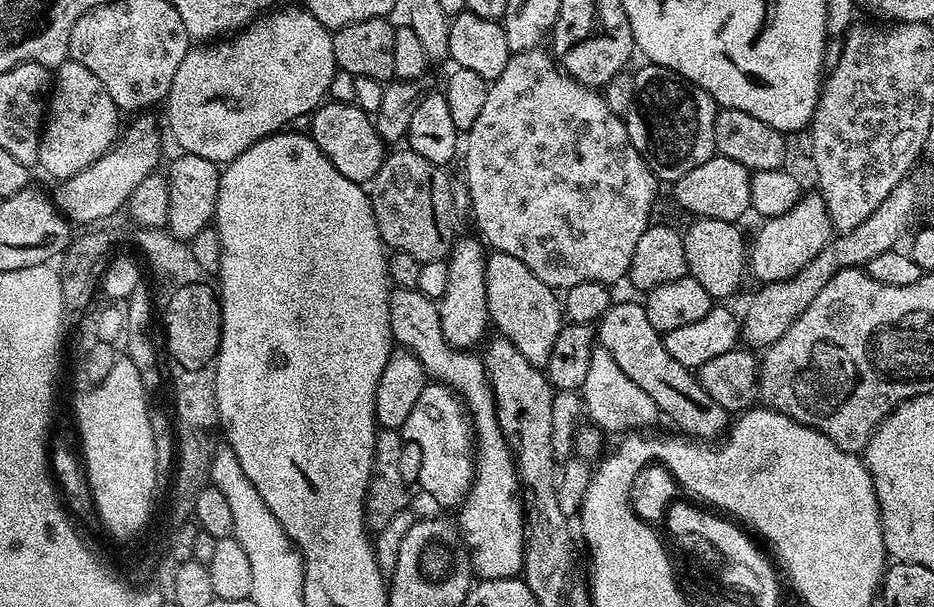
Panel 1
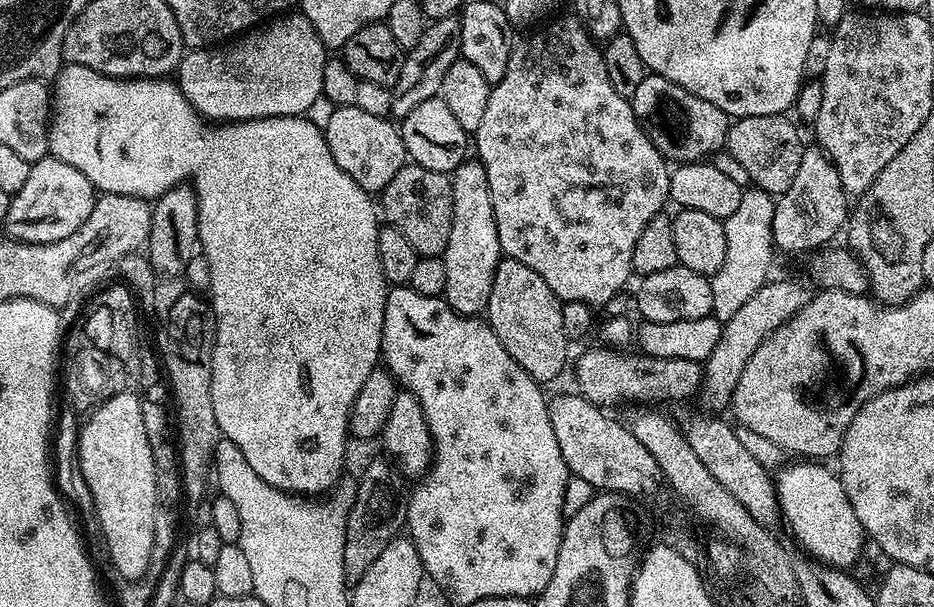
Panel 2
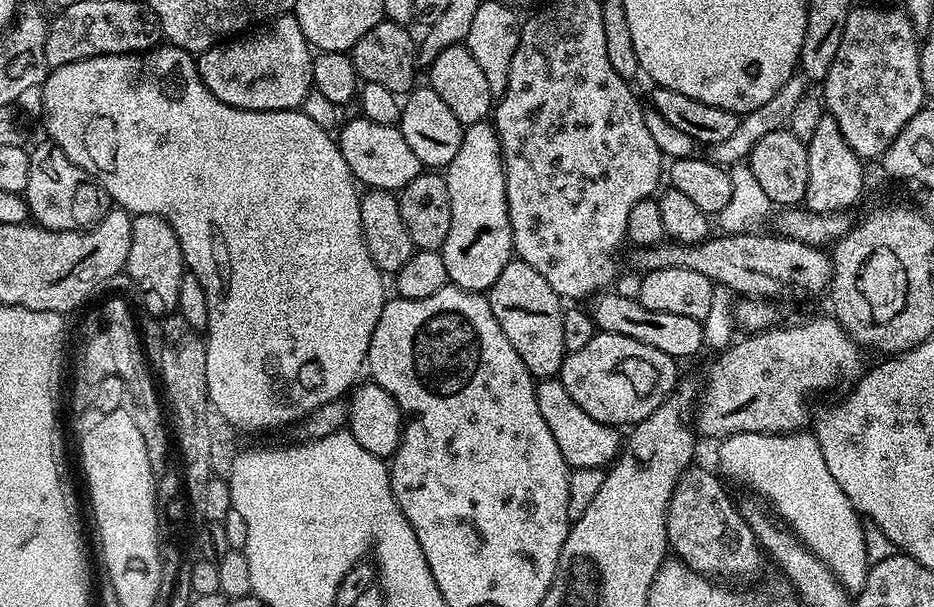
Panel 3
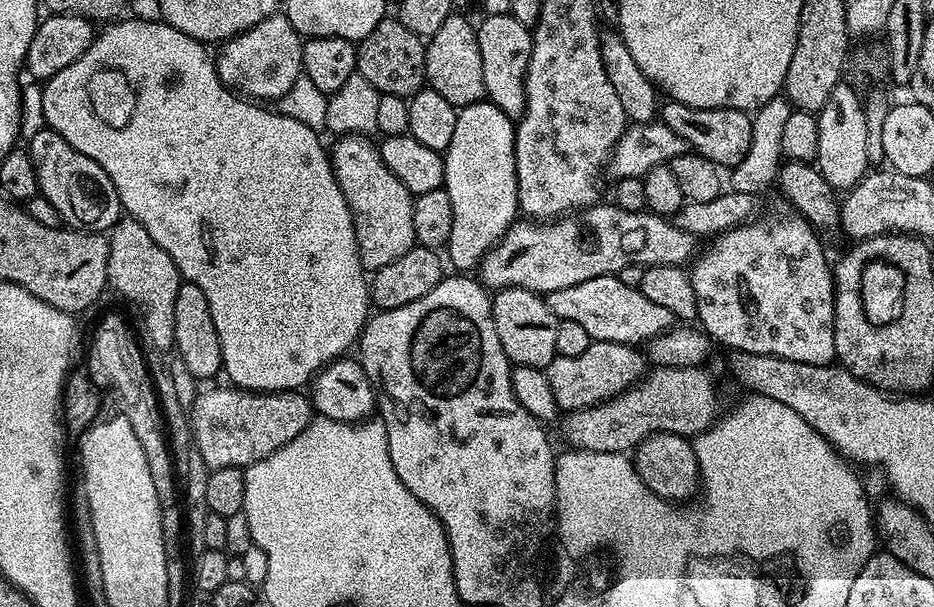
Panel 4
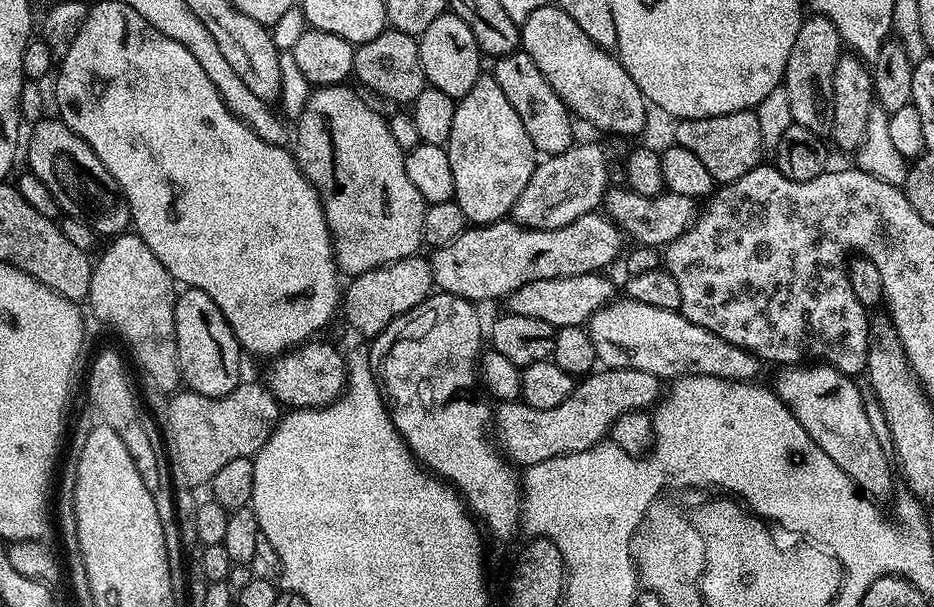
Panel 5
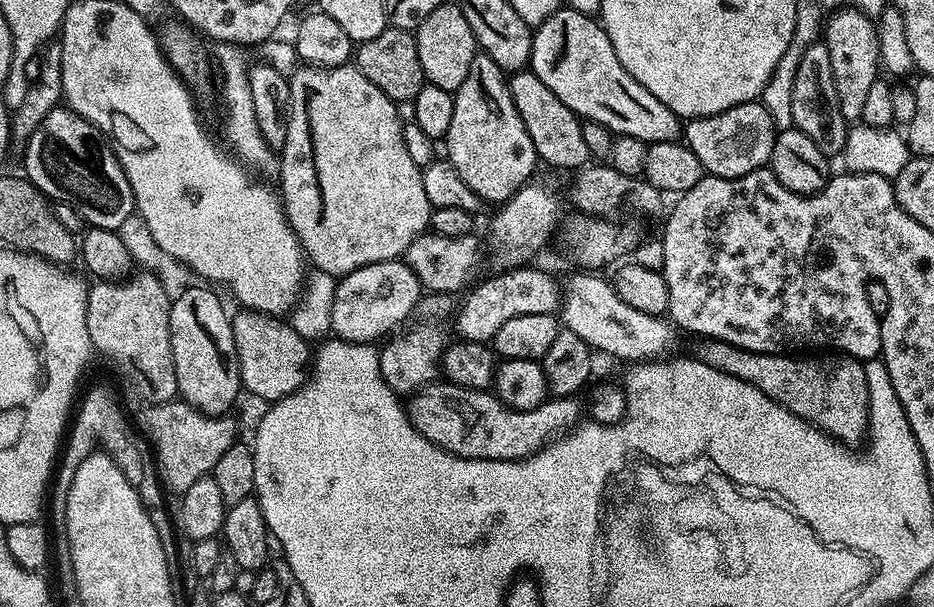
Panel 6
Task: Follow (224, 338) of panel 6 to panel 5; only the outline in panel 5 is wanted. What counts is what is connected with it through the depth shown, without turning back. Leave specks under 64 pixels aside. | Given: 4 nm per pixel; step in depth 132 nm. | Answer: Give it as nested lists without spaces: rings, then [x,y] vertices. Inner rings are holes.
[[[184,288],[176,298],[174,322],[180,374],[191,391],[203,396],[225,396],[240,385],[242,349],[234,330],[230,330],[222,310],[214,306],[214,298],[210,298],[210,294],[197,288]]]

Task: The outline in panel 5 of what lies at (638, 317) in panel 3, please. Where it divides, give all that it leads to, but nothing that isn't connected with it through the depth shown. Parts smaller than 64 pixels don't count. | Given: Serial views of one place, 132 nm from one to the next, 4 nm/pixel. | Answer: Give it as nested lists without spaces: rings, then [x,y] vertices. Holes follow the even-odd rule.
[[[591,272],[581,276],[559,276],[526,282],[526,286],[518,286],[518,290],[514,290],[506,298],[506,308],[508,312],[522,314],[522,318],[538,318],[558,329],[587,325],[592,315],[609,303],[613,296],[612,284],[604,274]]]

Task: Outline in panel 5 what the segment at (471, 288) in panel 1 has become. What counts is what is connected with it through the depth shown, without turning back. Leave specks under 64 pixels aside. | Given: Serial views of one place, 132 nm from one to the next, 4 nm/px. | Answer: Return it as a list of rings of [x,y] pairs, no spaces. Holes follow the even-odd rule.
[[[490,74],[481,75],[470,94],[456,101],[454,126],[450,126],[446,151],[450,174],[454,178],[454,199],[462,210],[465,221],[472,226],[492,224],[495,220],[505,219],[518,202],[522,190],[526,190],[526,182],[530,182],[538,163],[538,153],[530,142],[530,134],[526,134],[526,126],[522,126],[522,118],[514,114],[514,106],[510,106],[506,94],[502,94],[498,82]]]

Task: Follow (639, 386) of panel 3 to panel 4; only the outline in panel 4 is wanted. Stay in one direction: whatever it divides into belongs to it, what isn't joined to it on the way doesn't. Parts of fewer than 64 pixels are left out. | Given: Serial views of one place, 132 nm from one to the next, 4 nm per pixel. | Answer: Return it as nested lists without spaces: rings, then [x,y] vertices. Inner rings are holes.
[[[594,340],[592,345],[575,358],[558,356],[549,362],[546,369],[554,402],[561,413],[577,412],[614,398],[627,388],[632,388],[646,375],[646,356],[639,347],[622,342]]]

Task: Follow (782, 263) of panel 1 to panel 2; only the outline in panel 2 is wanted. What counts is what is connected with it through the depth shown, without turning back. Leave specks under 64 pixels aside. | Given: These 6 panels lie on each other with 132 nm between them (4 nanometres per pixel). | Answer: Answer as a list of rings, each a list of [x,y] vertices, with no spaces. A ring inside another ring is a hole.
[[[805,147],[802,163],[794,173],[794,182],[776,200],[774,222],[772,223],[772,242],[784,252],[808,252],[831,245],[836,235],[841,235],[850,215],[850,197],[838,178],[838,170],[832,160],[819,147]]]

